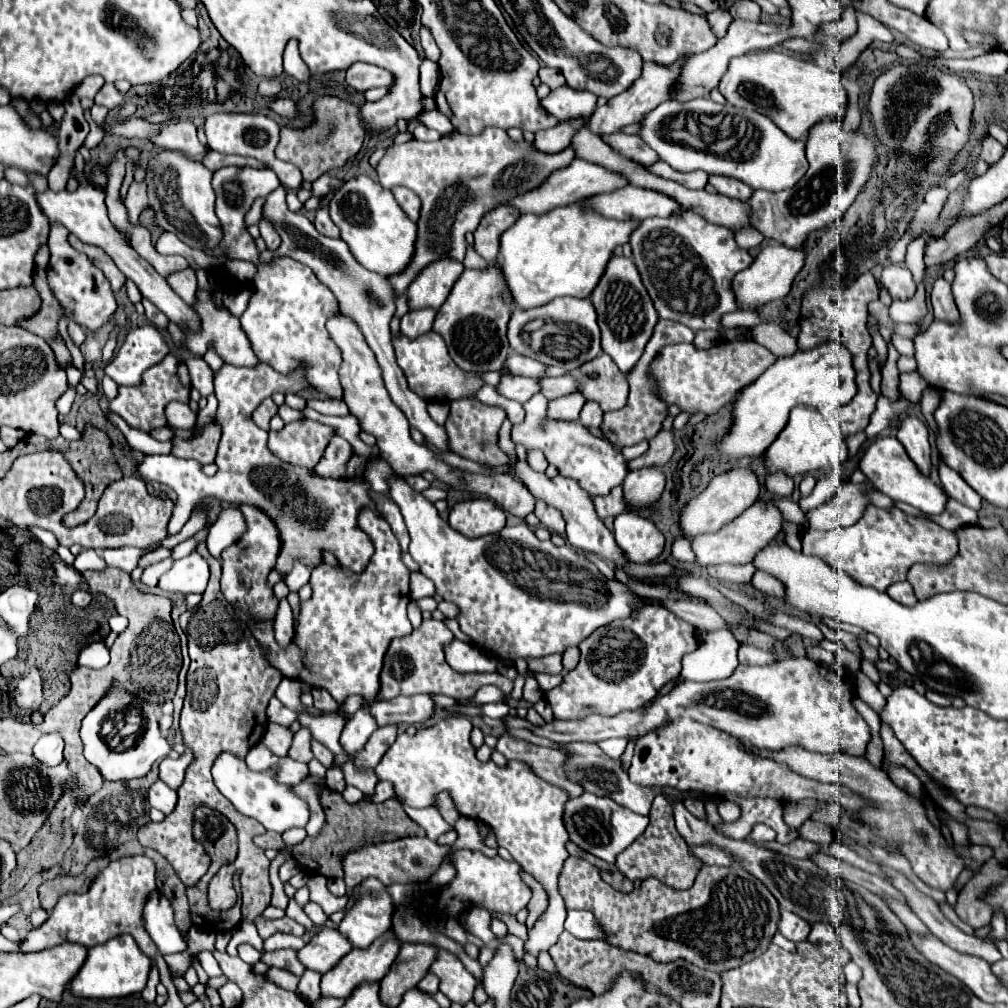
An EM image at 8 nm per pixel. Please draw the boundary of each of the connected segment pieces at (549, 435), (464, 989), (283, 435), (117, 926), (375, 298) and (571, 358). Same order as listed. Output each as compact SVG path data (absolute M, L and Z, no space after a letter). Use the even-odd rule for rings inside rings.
M535 394L531 400L527 400L523 404L523 408L527 412L525 422L519 424L519 426L513 426L513 430L511 430L511 438L513 438L515 444L521 442L521 444L525 444L527 450L531 450L531 448L543 450L549 464L555 464L559 468L559 474L579 480L581 488L585 488L591 496L607 496L615 486L623 484L623 480L629 472L627 460L607 440L593 436L579 422L545 420L547 398L543 394Z
M439 950L439 956L433 962L431 972L441 978L439 988L451 1002L459 1002L463 1006L469 1000L473 1000L473 992L479 986L479 982L455 954Z
M297 420L281 432L269 432L269 450L283 462L313 468L333 436L333 428L313 420Z
M127 856L111 862L97 874L85 894L65 894L41 926L31 928L19 944L19 952L41 952L61 942L81 942L87 948L103 944L121 934L131 934L139 948L155 958L155 944L141 924L141 906L155 890L155 864L147 856Z
M279 186L277 190L273 190L267 196L263 214L273 222L275 230L279 232L279 236L283 240L281 246L275 250L275 254L289 256L289 258L309 266L315 272L315 276L327 284L327 288L339 300L341 312L345 316L349 316L361 328L369 348L375 352L377 362L383 370L383 382L385 382L385 388L387 388L391 400L403 410L409 424L413 428L417 428L429 444L433 444L441 452L449 452L449 436L445 436L445 426L431 420L431 416L427 414L427 402L409 390L407 380L395 362L395 354L393 354L393 346L391 346L391 330L389 330L389 322L395 314L395 292L393 292L393 286L389 284L389 280L385 276L377 276L377 272L369 272L367 268L361 268L361 264L357 264L357 260L349 252L349 246L341 238L321 236L315 230L313 222L309 222L303 214L291 212L285 204L285 188L283 186Z
M557 298L545 306L537 306L537 308L529 308L529 310L521 310L515 308L507 326L507 338L511 348L521 354L521 356L529 356L541 364L547 366L561 366L567 372L573 372L577 368L581 368L581 364L593 360L595 356L601 354L601 344L599 344L599 326L597 326L597 312L593 308L593 302L589 298ZM533 320L543 320L549 322L553 320L555 326L559 328L567 328L571 334L549 334L549 332L539 332L539 336L533 336L533 330L525 330L529 322ZM523 336L529 336L531 340L523 340Z

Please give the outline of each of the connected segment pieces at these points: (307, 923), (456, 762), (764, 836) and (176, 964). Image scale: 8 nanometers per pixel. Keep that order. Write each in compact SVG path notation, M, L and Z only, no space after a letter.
M289 898L289 906L287 906L287 916L291 916L293 920L297 920L297 922L301 922L307 930L311 930L313 928L313 922L305 916L305 912L303 912L303 908L297 904L297 900L295 898Z
M449 716L435 726L419 728L415 734L401 732L375 766L375 772L379 782L387 780L393 784L395 798L405 806L429 808L435 806L439 792L449 792L455 810L461 816L493 828L497 844L507 848L551 898L547 912L529 930L529 940L525 942L525 950L537 956L541 950L549 950L557 942L567 916L563 896L559 894L559 876L563 862L569 858L565 848L569 834L563 824L569 794L533 774L533 770L519 760L509 760L505 768L499 768L493 760L477 760L469 734L471 722L465 716Z
M755 824L753 832L751 832L751 838L755 842L773 842L775 840L775 830L765 826L765 824Z
M179 952L179 954L169 954L165 956L165 962L169 966L169 972L173 974L173 978L185 976L185 972L191 966L191 956L187 952Z

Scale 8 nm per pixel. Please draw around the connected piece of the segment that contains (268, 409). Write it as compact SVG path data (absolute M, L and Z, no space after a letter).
M267 398L267 400L263 400L261 406L253 412L253 420L255 420L255 424L261 426L263 430L269 430L269 420L271 420L275 414L277 414L277 404L275 404L271 398Z

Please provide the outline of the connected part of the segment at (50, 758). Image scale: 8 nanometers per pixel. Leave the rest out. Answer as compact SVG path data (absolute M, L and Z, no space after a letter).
M51 732L51 734L43 734L39 738L39 742L33 748L33 754L43 764L57 766L63 760L63 748L65 748L65 742L63 742L61 734Z

